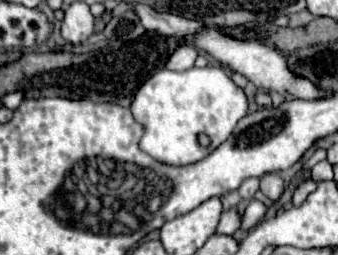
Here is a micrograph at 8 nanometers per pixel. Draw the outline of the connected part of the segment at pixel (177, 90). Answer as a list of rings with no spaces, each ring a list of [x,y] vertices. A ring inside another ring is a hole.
[[[206,66],[206,68],[190,68],[184,72],[172,72],[172,70],[160,70],[156,72],[146,84],[138,90],[132,106],[130,106],[134,118],[146,128],[140,148],[150,154],[154,160],[172,164],[172,166],[184,166],[194,164],[202,158],[206,158],[212,150],[216,150],[236,128],[238,120],[242,120],[248,114],[248,98],[240,86],[232,82],[232,78],[218,66]],[[198,134],[210,136],[210,146],[204,148],[198,144]]]

